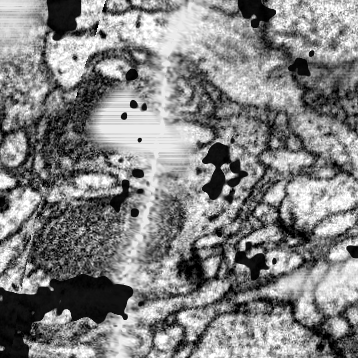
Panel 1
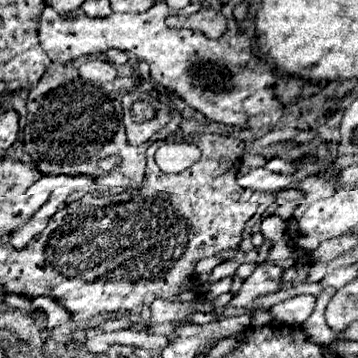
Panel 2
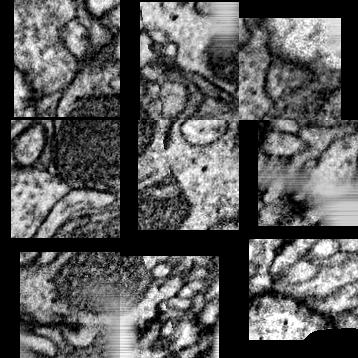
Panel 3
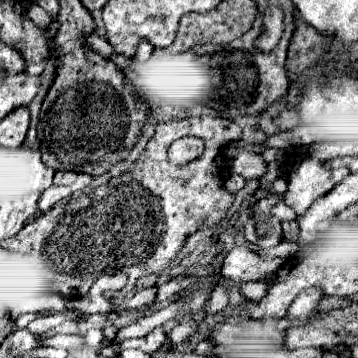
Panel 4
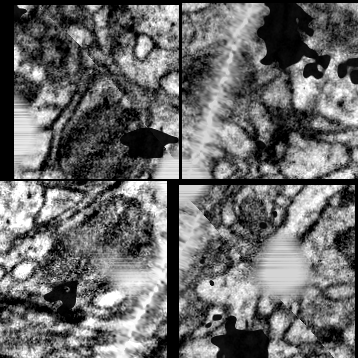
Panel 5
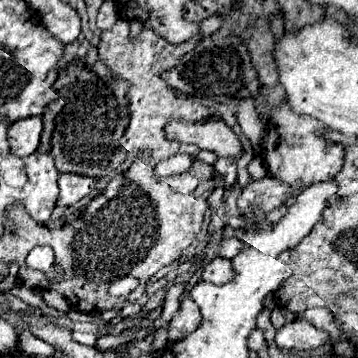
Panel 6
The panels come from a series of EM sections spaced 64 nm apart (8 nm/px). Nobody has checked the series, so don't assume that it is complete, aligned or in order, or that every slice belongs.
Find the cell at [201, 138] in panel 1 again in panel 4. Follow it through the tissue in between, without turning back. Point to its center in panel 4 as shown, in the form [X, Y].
[181, 152]

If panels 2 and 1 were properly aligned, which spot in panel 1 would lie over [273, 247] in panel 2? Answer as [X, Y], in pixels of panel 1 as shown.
[265, 227]

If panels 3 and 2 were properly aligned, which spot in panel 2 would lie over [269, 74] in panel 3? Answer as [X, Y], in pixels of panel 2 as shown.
[276, 75]

